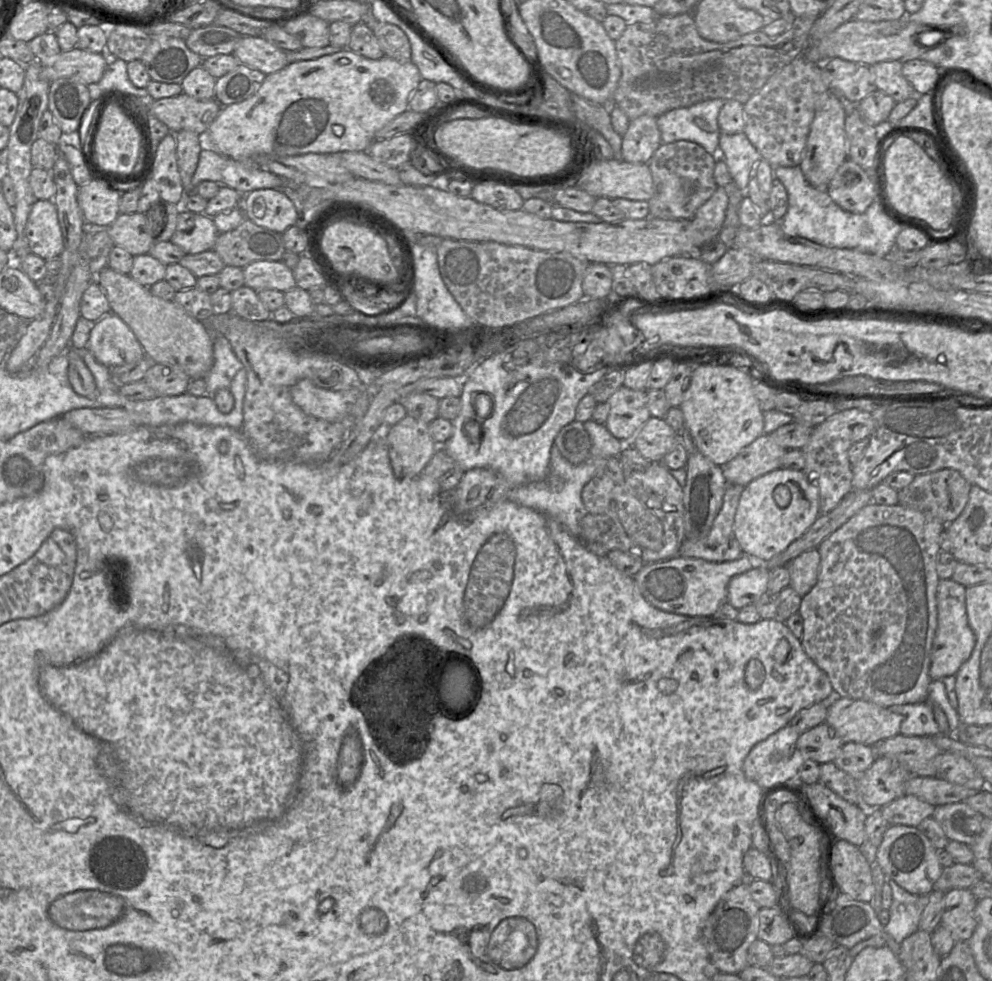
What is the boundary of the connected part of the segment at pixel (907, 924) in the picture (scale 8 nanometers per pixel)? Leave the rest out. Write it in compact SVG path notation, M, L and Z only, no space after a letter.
M888 880L892 889L892 904L889 912L889 922L884 926L884 931L868 939L858 942L856 945L872 940L884 939L890 935L897 943L901 943L906 937L918 930L921 914L929 902L929 895L913 895L899 886L895 881Z

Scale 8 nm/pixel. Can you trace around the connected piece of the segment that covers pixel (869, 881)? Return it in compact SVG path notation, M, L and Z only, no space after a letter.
M837 835L831 841L829 860L834 883L839 893L848 895L850 898L869 903L875 894L871 865L858 846L839 839Z

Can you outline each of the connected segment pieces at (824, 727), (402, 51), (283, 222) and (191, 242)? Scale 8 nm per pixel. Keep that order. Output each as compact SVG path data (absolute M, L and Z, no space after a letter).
M821 723L799 735L797 748L819 764L833 762L844 745L843 740L827 723Z
M369 3L368 11L361 22L365 23L376 36L384 56L398 62L411 61L411 47L407 36L397 26L376 20Z
M258 189L243 195L242 210L256 225L277 233L285 232L297 220L295 206L282 189Z
M180 208L170 241L186 254L196 254L213 249L218 234L212 217Z

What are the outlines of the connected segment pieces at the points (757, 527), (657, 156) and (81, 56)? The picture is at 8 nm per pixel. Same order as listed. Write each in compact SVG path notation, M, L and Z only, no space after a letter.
M781 467L752 480L743 488L734 516L733 532L744 555L756 562L766 562L800 538L819 515L818 487L808 481L803 471Z
M679 140L661 144L648 162L655 194L648 201L652 218L691 219L717 189L714 179L716 160L695 142Z
M81 48L61 51L53 62L42 65L41 78L53 82L59 78L71 78L90 85L103 76L109 63L104 53L90 52Z

